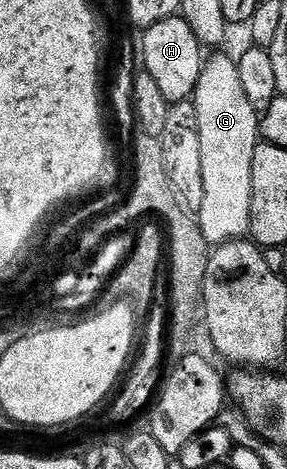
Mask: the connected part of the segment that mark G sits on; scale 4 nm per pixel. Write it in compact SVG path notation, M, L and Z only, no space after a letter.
M211 54L206 57L205 63L203 65L203 69L201 70L201 78L197 82L197 90L194 94L194 102L195 102L195 109L197 110L197 127L201 129L201 178L205 178L205 198L201 198L201 206L197 210L197 221L201 228L201 232L204 235L205 239L207 239L208 243L211 246L218 246L220 244L228 244L230 240L241 240L244 239L250 233L251 230L251 207L253 206L253 150L261 143L260 137L260 113L255 112L253 110L252 104L249 102L249 97L245 94L245 89L241 87L241 77L237 74L237 66L235 65L235 60L232 57L227 56L215 56L219 54Z

